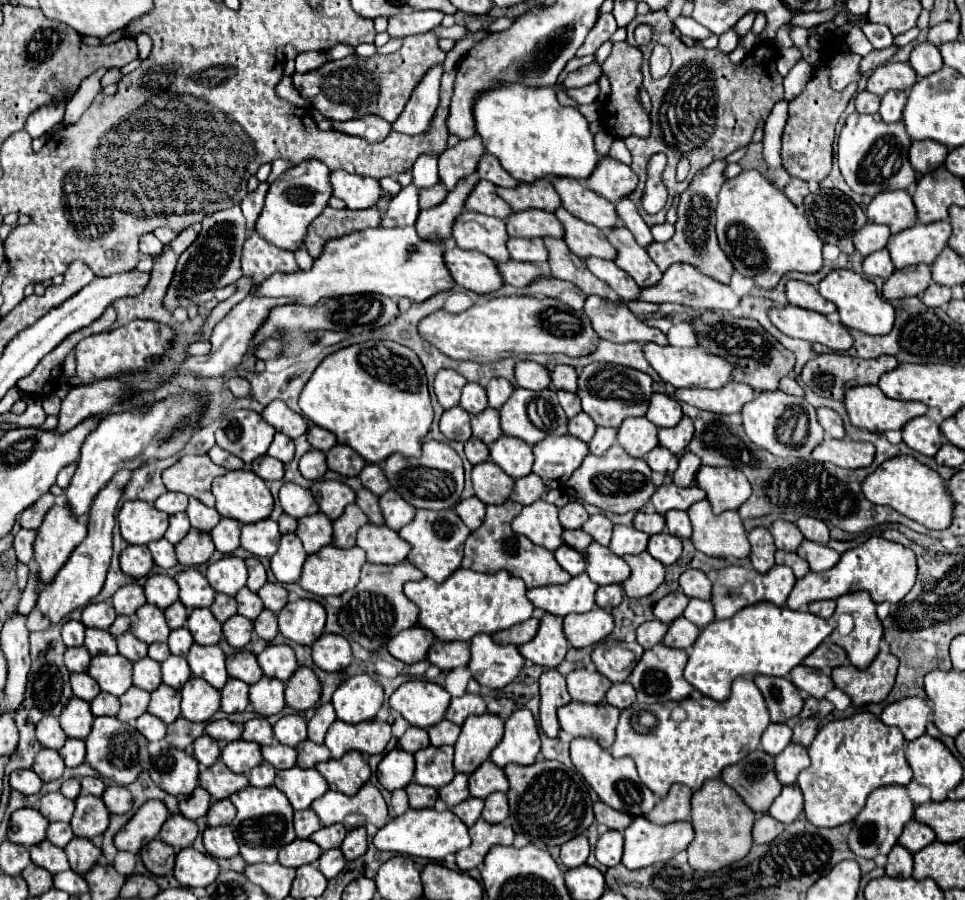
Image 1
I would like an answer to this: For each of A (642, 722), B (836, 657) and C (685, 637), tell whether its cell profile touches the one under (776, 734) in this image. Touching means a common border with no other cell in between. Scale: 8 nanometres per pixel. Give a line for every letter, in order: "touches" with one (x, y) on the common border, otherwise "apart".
A: touches (761, 735)
B: apart
C: apart

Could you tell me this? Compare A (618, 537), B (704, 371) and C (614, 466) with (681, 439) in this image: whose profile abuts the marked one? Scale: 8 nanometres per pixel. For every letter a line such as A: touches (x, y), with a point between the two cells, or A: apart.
A: apart
B: apart
C: apart

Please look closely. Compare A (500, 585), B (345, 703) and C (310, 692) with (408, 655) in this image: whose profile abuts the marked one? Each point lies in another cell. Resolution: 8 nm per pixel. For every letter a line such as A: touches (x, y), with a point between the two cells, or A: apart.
A: touches (427, 629)
B: apart
C: apart

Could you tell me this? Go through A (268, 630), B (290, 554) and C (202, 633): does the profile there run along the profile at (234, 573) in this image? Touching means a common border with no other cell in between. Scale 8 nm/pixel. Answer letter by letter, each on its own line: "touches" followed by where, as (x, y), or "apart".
A: apart
B: apart
C: apart

